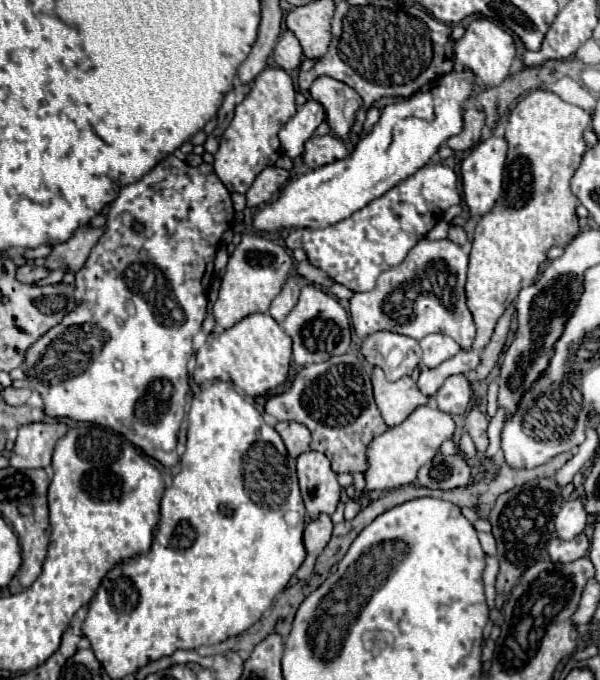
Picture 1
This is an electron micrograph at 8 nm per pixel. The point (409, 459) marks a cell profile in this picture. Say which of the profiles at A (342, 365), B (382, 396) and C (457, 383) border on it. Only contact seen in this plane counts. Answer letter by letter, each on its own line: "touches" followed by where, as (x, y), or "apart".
A: touches (367, 447)
B: touches (410, 413)
C: touches (441, 409)

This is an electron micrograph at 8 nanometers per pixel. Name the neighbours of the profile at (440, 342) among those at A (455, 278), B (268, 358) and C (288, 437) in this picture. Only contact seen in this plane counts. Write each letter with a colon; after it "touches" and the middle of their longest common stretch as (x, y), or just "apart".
A: touches (455, 341)
B: apart
C: apart

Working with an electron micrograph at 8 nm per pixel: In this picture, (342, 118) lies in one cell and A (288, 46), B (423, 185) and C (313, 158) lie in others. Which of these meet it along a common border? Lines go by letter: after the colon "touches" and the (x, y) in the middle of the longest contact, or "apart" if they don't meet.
A: apart
B: apart
C: touches (337, 136)

